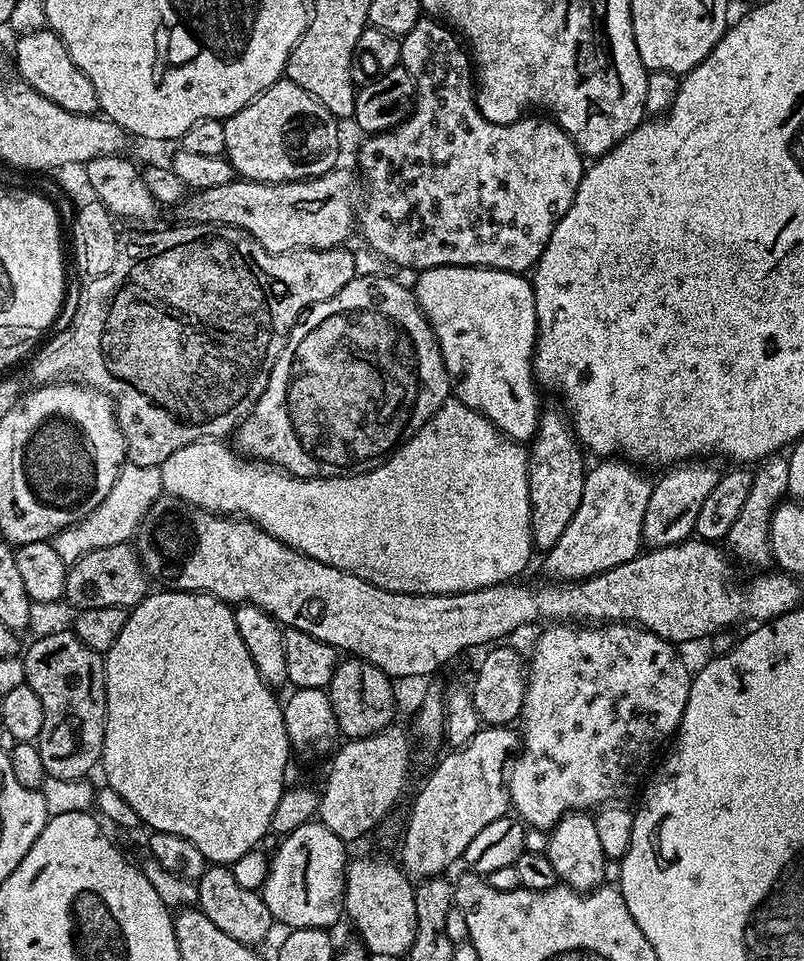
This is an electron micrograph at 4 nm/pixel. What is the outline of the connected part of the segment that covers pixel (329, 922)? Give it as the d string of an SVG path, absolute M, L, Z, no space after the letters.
M309 822L298 826L280 840L276 853L270 856L268 877L262 889L266 906L270 910L273 921L277 925L285 924L285 929L294 928L322 928L335 929L340 916L345 915L344 910L344 875L348 872L350 855L346 849L345 841L338 838L338 834L319 822Z

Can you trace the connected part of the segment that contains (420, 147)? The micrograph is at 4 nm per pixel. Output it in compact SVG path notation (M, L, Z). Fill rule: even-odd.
M421 18L414 26L414 30L410 30L410 34L402 37L400 64L416 80L416 107L413 108L412 115L403 120L397 128L369 135L365 139L368 141L360 148L358 172L362 177L363 188L362 203L358 208L358 232L364 235L365 242L382 259L389 260L390 263L397 264L400 268L423 270L425 268L441 268L442 266L458 266L459 268L497 268L503 272L521 274L535 269L536 261L539 260L542 250L548 244L556 221L563 218L566 210L570 210L570 206L574 202L574 194L578 190L580 179L584 177L585 157L576 149L574 141L551 118L528 114L515 120L513 124L495 124L482 118L476 105L474 68L470 63L469 53L466 51L465 45L458 39L457 33L441 21Z

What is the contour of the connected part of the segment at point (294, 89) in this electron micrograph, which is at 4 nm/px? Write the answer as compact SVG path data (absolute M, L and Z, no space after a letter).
M281 78L273 82L266 91L259 92L242 110L238 110L224 120L224 129L226 130L226 150L224 151L224 156L232 163L235 175L246 180L257 180L263 184L281 184L291 180L308 180L311 176L326 174L330 169L337 167L341 163L340 128L336 124L339 124L337 117L332 116L330 110L326 110L326 106L322 106L322 102L318 102L318 98L306 94L306 90L302 90L302 86L298 86L292 80Z

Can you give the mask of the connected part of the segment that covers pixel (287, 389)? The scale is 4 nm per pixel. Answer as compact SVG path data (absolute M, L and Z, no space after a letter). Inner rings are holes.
M360 274L355 280L342 286L342 290L334 294L334 298L318 302L297 320L282 354L278 354L274 362L274 370L270 370L266 390L258 398L251 414L241 422L234 433L234 441L236 440L234 448L241 457L251 458L256 462L267 462L277 468L283 468L292 476L350 476L353 472L368 472L388 459L404 441L409 440L448 399L450 399L450 377L444 365L442 350L438 346L430 322L420 312L413 289L409 285L407 288L406 285L391 280L388 276Z

